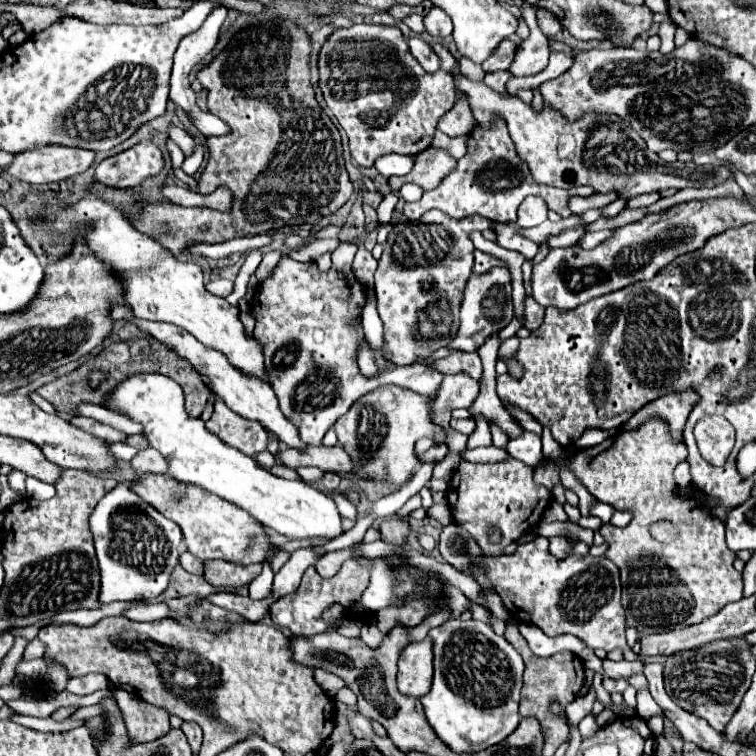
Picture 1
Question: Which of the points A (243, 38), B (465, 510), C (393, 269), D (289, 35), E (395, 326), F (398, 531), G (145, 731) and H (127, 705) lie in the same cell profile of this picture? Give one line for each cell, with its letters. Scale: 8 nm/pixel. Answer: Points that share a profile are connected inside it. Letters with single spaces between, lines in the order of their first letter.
A D
B
C E
F
G H

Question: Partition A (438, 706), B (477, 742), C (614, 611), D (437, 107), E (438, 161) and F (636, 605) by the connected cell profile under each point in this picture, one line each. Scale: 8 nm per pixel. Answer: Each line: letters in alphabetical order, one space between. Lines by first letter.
A B
C
D
E
F

